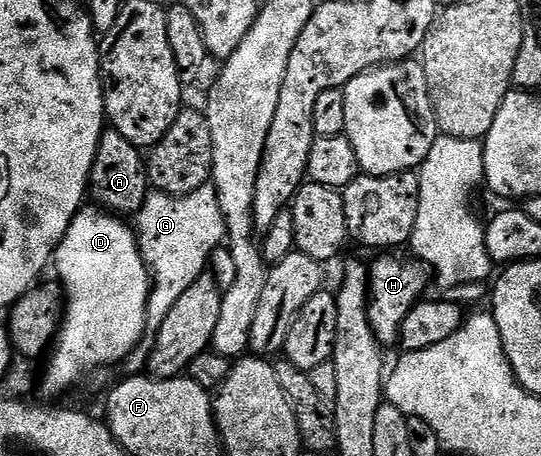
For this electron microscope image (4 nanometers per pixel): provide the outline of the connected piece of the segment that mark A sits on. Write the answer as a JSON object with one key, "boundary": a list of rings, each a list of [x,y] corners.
{"boundary":[[[107,127],[102,131],[99,147],[93,160],[93,170],[89,176],[88,192],[102,210],[129,219],[140,212],[151,192],[149,166],[142,150],[136,149],[119,131]]]}

